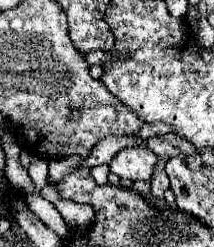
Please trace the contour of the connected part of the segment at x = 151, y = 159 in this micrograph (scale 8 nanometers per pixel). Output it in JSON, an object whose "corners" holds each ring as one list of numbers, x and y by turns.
{"corners":[[147,147,121,149,119,157,113,157,109,169,121,179,129,181,151,181,157,165,157,155]]}

